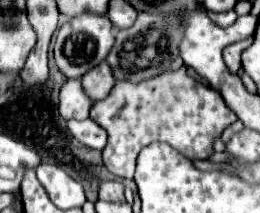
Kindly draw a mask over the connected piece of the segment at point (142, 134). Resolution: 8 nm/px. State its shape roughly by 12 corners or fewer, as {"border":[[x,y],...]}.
{"border":[[186,69],[118,81],[94,101],[106,169],[142,147],[206,159],[236,115]]}

